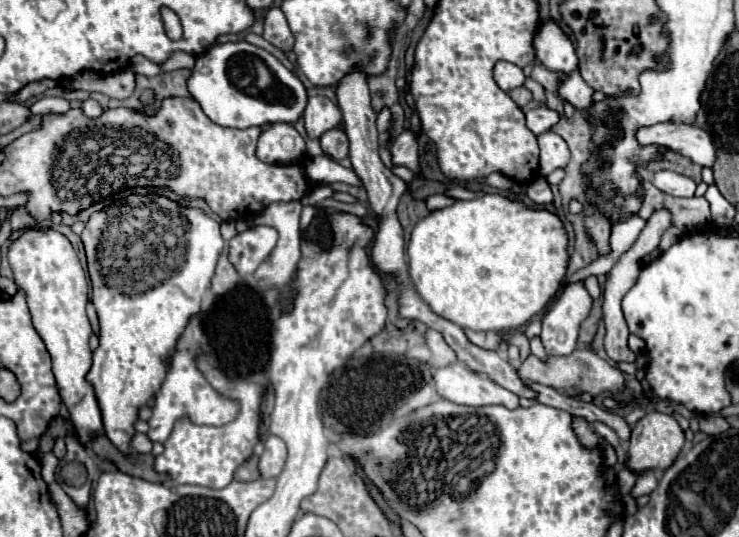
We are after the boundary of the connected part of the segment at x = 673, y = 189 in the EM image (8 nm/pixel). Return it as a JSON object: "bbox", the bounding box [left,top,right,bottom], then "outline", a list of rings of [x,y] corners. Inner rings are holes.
{"bbox":[652,171,696,197],"outline":[[[658,171],[658,173],[654,173],[652,183],[660,191],[664,191],[668,195],[674,195],[674,197],[692,197],[694,191],[696,191],[696,183],[690,177],[684,177],[684,175],[674,173],[674,171]]]}

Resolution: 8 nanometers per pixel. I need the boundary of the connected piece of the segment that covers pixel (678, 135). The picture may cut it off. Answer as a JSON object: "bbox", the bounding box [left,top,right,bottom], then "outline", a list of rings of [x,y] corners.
{"bbox":[636,123,714,165],"outline":[[[656,123],[654,127],[640,127],[636,139],[638,143],[658,143],[668,147],[698,165],[714,163],[712,139],[696,125],[686,127],[684,123]]]}

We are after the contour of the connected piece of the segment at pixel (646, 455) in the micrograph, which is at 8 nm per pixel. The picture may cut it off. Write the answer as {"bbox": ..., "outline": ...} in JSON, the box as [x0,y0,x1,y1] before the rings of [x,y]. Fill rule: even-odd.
{"bbox":[626,411,684,475],"outline":[[[652,411],[632,427],[626,469],[636,473],[636,475],[642,475],[642,473],[652,471],[652,469],[662,469],[664,471],[674,463],[674,459],[678,457],[682,445],[684,445],[684,431],[676,423],[676,419],[672,415]]]}

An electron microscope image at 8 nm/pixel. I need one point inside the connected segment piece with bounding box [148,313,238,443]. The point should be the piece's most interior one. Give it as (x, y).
(184, 393)

